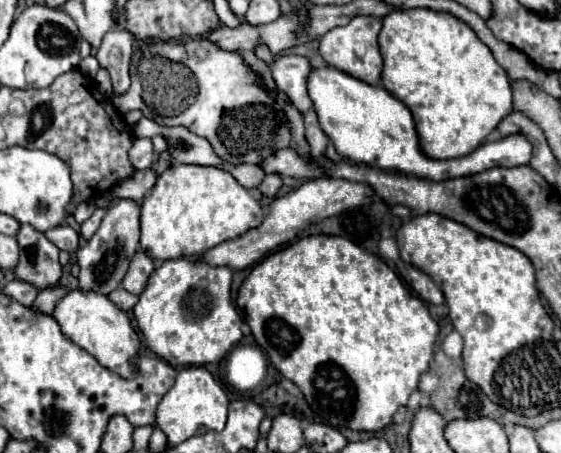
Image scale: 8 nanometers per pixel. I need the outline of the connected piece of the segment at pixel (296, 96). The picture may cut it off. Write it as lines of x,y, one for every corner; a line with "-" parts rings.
256,49
256,55
270,65
276,87
288,95
290,103
300,113
306,113
312,107
312,101
306,93
306,73
310,73
310,61
298,55
282,55
274,59
268,49

